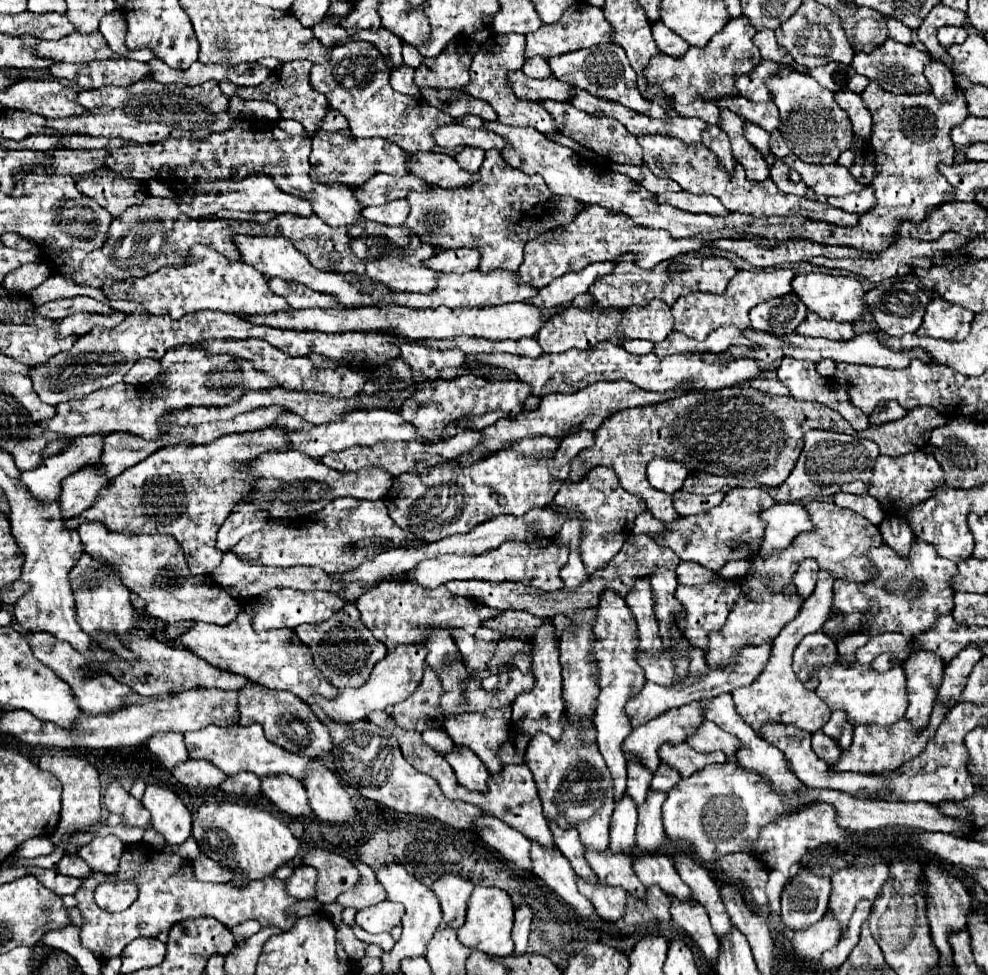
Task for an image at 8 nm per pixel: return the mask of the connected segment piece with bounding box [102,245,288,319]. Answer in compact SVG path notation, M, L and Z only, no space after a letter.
M204 245L194 247L192 255L198 257L198 261L190 265L162 267L156 273L150 273L140 279L114 281L102 287L102 291L108 299L138 301L150 315L170 315L172 319L178 319L186 313L194 313L200 309L214 309L224 313L242 311L246 315L254 315L254 313L274 313L288 307L288 303L282 297L270 291L266 277L262 277L262 273L258 273L254 267L246 263L232 263L220 253L214 253L214 249L206 249Z

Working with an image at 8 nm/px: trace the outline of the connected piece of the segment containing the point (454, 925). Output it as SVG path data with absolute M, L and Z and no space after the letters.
M444 873L438 881L434 881L432 891L436 893L436 897L440 899L440 907L442 907L442 929L458 929L464 925L466 919L466 901L472 893L474 885L466 879L462 879L460 875L454 873Z

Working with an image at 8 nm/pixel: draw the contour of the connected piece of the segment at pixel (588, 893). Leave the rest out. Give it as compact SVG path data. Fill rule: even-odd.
M578 879L578 889L594 905L596 913L604 921L616 921L616 919L624 917L626 897L628 897L628 893L624 889L602 885L602 881L590 883L590 881L582 881L582 879Z

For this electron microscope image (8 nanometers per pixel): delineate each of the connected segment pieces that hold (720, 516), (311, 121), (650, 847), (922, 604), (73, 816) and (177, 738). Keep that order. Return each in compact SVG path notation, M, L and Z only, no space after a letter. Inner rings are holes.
M732 489L712 511L664 523L666 533L650 537L658 541L658 545L666 545L668 549L672 549L682 561L694 561L716 573L730 561L752 559L758 553L766 529L758 513L770 509L774 503L776 501L770 497L766 489Z
M290 61L280 65L274 73L270 73L270 77L258 85L258 87L238 87L236 95L242 99L260 99L260 101L272 101L278 105L280 109L280 119L294 119L300 121L304 125L304 129L308 131L308 135L318 131L320 121L324 121L326 111L328 111L328 101L322 93L316 93L310 87L308 75L310 75L310 61Z
M652 791L646 795L646 805L638 809L638 829L636 829L636 845L640 851L658 851L664 843L664 827L662 827L662 805L666 801L666 793Z
M914 541L910 559L902 559L888 545L872 547L868 551L870 561L878 567L878 577L868 583L834 581L834 601L830 613L842 613L846 617L846 629L854 633L902 633L904 637L916 637L936 623L936 617L948 615L954 609L954 591L950 581L958 571L952 561L936 555L934 545Z
M42 755L38 761L40 769L46 769L58 777L62 783L62 813L60 813L60 823L56 825L52 833L52 841L58 843L60 837L68 829L86 829L94 823L100 821L100 773L96 767L92 767L84 757L76 755L62 755L62 757L52 757L52 755Z
M154 733L154 737L148 741L148 749L166 769L172 769L188 759L184 737L180 733Z

